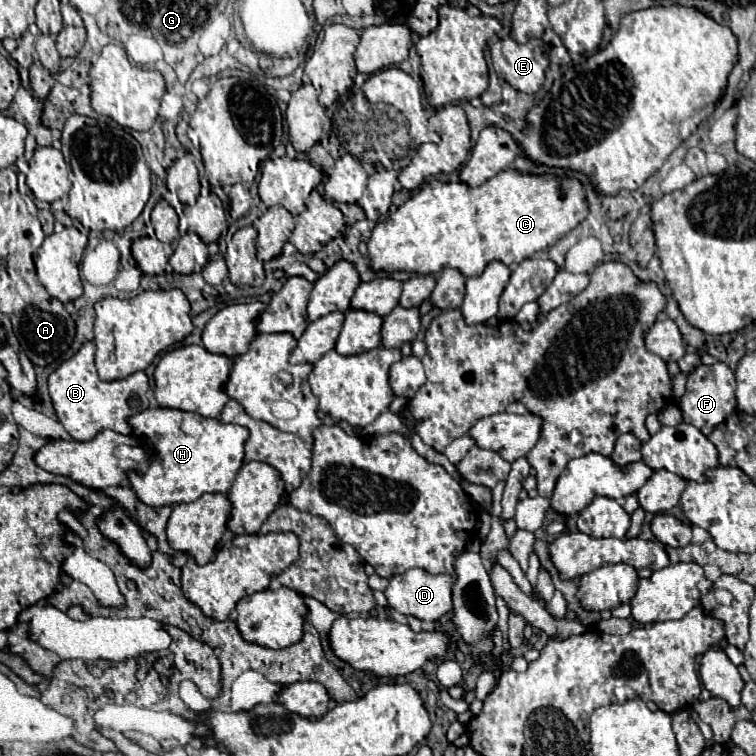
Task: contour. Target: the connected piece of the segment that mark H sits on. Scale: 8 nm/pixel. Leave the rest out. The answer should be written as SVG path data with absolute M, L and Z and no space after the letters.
M170 407L146 409L134 415L130 425L134 427L132 435L146 441L154 451L146 475L130 475L138 499L146 505L162 507L192 503L202 493L226 493L244 465L244 445L250 431L242 425L206 419L198 413Z

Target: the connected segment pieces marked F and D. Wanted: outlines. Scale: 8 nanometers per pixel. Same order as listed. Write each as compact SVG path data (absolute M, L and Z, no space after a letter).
M714 363L714 365L700 365L688 375L686 393L680 397L678 407L682 411L682 419L686 423L696 425L704 435L708 435L718 423L726 421L730 411L736 409L736 397L734 397L736 381L734 373L726 363Z
M410 569L404 575L394 575L384 593L394 611L404 615L414 615L422 621L438 621L442 615L454 609L452 605L454 583L456 583L454 575L432 575L424 569Z

